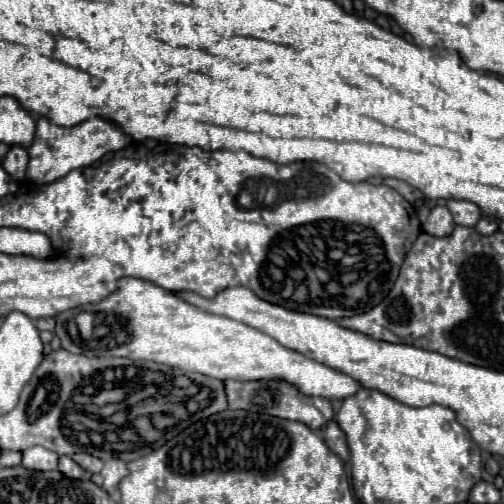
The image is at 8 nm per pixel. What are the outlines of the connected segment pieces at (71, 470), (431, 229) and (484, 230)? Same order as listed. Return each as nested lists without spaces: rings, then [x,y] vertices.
[[[60,457],[58,471],[64,473],[64,477],[68,477],[68,479],[78,479],[78,481],[88,481],[90,479],[90,473],[80,469],[70,457]]]
[[[436,205],[430,211],[428,221],[424,223],[424,231],[434,237],[446,237],[448,233],[452,233],[452,229],[454,229],[454,219],[452,219],[450,211],[446,207]]]
[[[482,217],[478,223],[476,223],[476,227],[474,227],[480,235],[492,235],[496,229],[498,229],[498,221],[494,221],[494,219],[490,219],[490,217]]]

